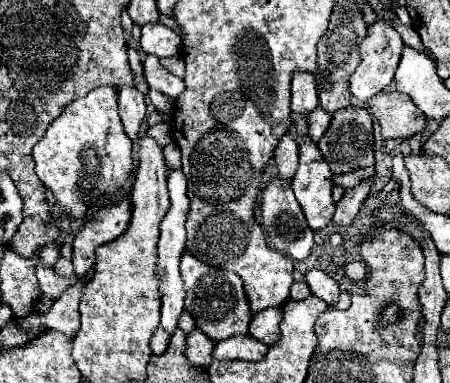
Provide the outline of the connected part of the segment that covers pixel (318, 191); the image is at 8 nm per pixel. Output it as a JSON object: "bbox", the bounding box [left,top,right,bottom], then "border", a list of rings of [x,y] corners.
{"bbox":[292,141,336,231],"border":[[[298,141],[300,165],[292,179],[292,191],[312,231],[324,229],[336,211],[332,199],[332,171],[322,159],[316,143]]]}

